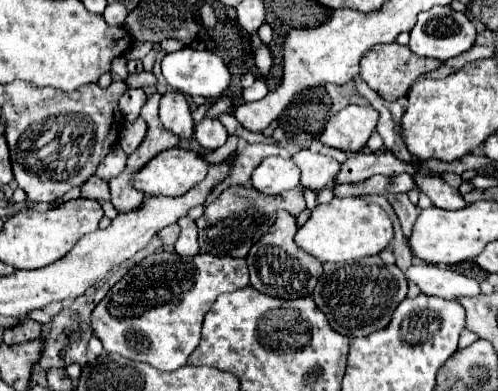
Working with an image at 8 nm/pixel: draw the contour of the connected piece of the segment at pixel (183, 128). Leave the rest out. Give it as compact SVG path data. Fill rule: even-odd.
M176 90L166 92L162 96L160 120L172 134L180 136L180 140L190 140L192 134L194 134L194 122L192 122L192 114L190 114L188 102Z

